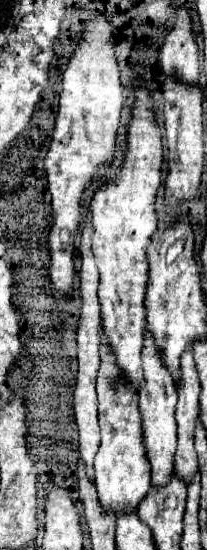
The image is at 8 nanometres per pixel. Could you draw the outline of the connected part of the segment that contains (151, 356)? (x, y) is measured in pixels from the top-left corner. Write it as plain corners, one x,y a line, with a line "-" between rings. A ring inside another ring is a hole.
145,328
145,342
141,354
143,354
143,380
145,380
145,384
139,390
143,438
151,462
151,484
163,486
173,474
173,456
177,448
177,424
175,424
177,388
175,388
175,380
171,380
171,372
163,368
163,360
159,360
159,352
155,352
155,340
151,340
151,332
147,332
147,328

